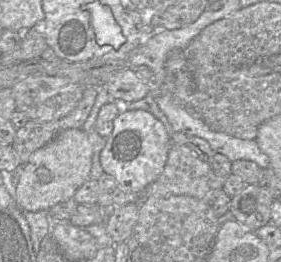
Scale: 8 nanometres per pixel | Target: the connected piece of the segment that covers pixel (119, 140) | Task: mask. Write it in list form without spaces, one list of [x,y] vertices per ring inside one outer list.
[[[128,109],[125,112],[120,112],[114,119],[113,130],[106,139],[106,144],[100,154],[100,163],[105,174],[113,177],[124,192],[143,194],[145,188],[163,172],[171,146],[172,138],[162,122],[152,113],[141,109]]]

